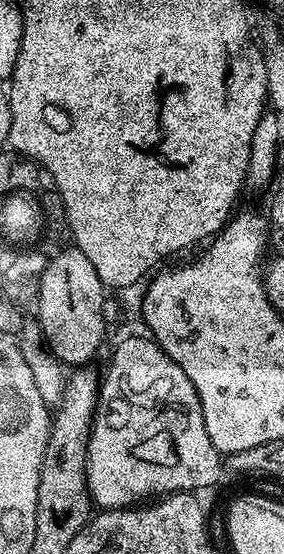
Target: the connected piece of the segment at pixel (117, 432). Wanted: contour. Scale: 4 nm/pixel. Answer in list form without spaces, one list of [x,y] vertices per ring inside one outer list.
[[[124,338],[115,347],[106,377],[104,373],[100,381],[98,407],[94,424],[90,426],[90,442],[86,452],[86,491],[93,504],[102,511],[134,507],[147,499],[158,499],[171,493],[206,489],[217,483],[222,465],[224,469],[223,458],[218,449],[212,447],[212,439],[208,439],[196,387],[192,387],[188,375],[184,375],[178,365],[158,365],[158,342],[145,340]]]

